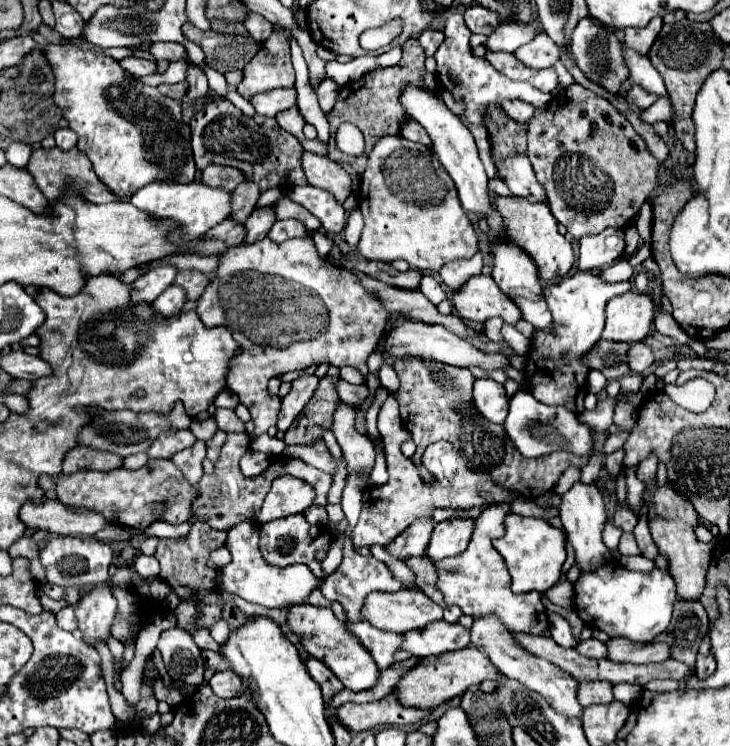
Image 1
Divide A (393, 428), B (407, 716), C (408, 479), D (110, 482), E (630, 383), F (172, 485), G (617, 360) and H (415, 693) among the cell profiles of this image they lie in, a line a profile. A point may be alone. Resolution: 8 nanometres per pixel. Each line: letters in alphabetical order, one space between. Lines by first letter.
A C
B
D F
E
G
H

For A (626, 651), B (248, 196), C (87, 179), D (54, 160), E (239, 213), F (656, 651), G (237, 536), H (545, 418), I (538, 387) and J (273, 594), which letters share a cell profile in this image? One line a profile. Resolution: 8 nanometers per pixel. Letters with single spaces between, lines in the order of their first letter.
A F
B E
C D
G J
H
I

